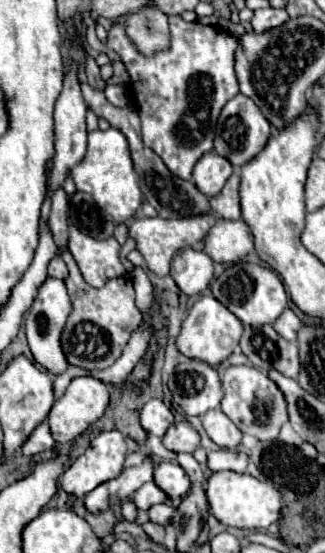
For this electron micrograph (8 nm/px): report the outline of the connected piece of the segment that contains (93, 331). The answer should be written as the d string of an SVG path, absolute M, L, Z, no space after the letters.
M62 250L60 256L70 270L66 288L72 298L72 304L74 304L74 310L64 326L64 332L62 332L64 354L70 364L80 366L80 368L88 368L88 370L108 368L120 358L132 332L138 328L138 324L142 320L142 314L134 304L132 280L128 276L120 276L120 278L108 280L106 286L98 290L98 288L92 288L82 278L82 274L68 250Z

